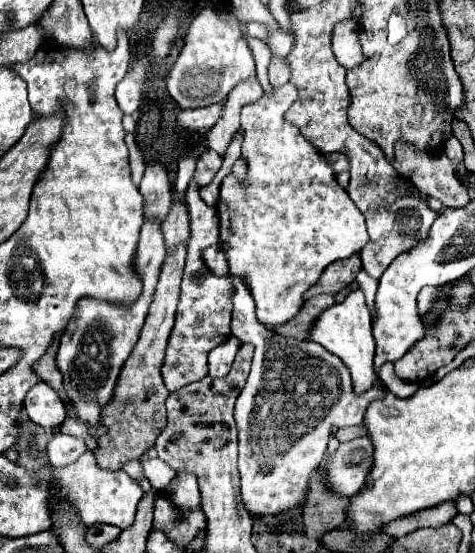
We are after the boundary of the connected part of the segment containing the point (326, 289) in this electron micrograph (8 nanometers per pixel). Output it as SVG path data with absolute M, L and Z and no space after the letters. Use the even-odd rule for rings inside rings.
M348 257L342 261L334 261L332 265L328 265L328 269L324 269L320 281L316 285L312 285L312 289L308 289L308 293L304 293L304 299L316 297L320 293L328 293L328 295L338 295L344 289L348 289L354 279L356 273L360 271L360 257Z

